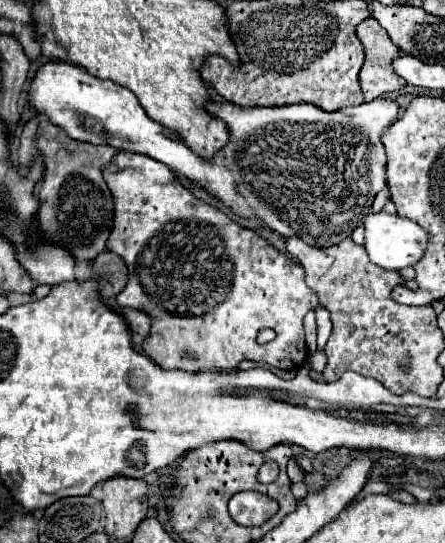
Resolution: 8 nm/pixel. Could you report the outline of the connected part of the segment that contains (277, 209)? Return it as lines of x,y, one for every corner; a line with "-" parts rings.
47,63
39,69
31,83
31,105
49,115
49,119
65,129
65,133
73,139
149,155
167,165
171,171
209,191
209,195
223,201
235,215
251,221
257,229
273,231
285,239
299,237
307,245
319,249
347,239
369,213
375,195
385,187
385,149
381,145
381,133
397,119
399,113
399,105
383,97
359,107
345,107
335,113
327,113
307,103
287,107
241,107
233,103
209,101
205,109
217,119
225,121
229,143
209,161
205,161
185,147
177,133
149,119
137,97
127,87
101,81
81,67
69,63

